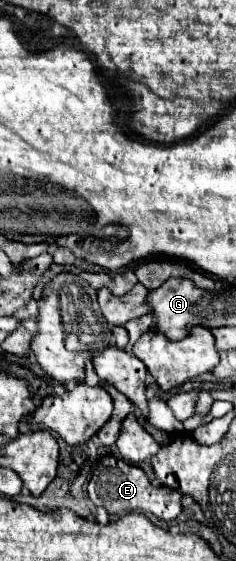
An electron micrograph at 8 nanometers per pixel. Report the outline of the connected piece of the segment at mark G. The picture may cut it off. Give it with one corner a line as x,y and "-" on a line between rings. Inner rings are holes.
170,278
146,298
150,314
156,316
154,330
170,342
188,336
192,326
202,324
202,290
188,278

